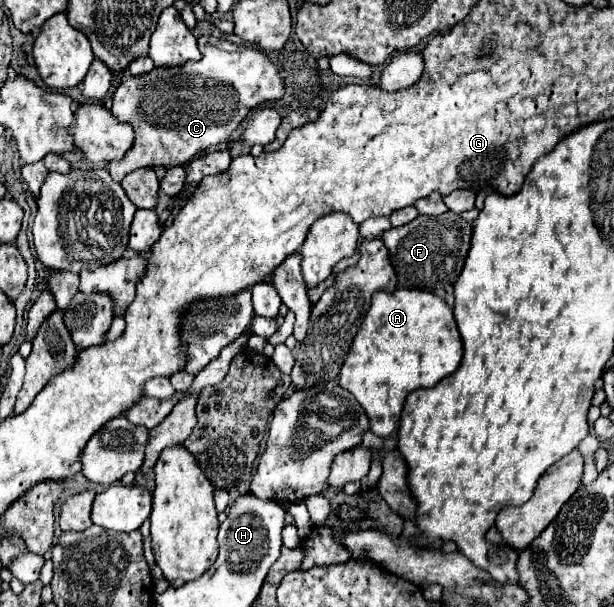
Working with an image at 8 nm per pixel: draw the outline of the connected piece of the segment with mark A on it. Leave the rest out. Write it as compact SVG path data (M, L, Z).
M399 288L391 293L377 291L371 300L371 308L351 344L347 360L339 372L339 384L347 388L367 412L371 432L387 438L399 426L407 394L417 388L435 386L441 378L453 374L461 362L461 356L461 336L453 320L453 310L445 304L445 300L433 296L431 292L409 288Z

